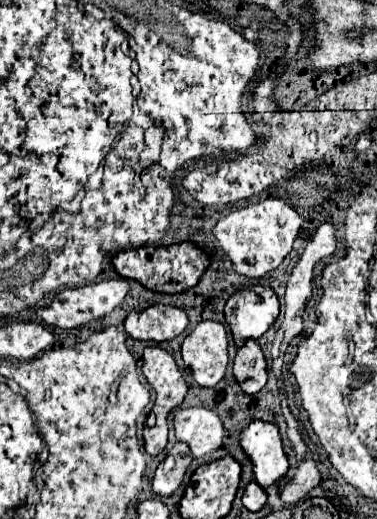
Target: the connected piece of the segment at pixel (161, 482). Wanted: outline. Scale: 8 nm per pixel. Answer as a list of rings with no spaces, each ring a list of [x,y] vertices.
[[[175,443],[167,453],[167,459],[159,463],[153,477],[153,491],[161,497],[169,497],[181,485],[181,479],[191,465],[193,455],[185,443]]]

